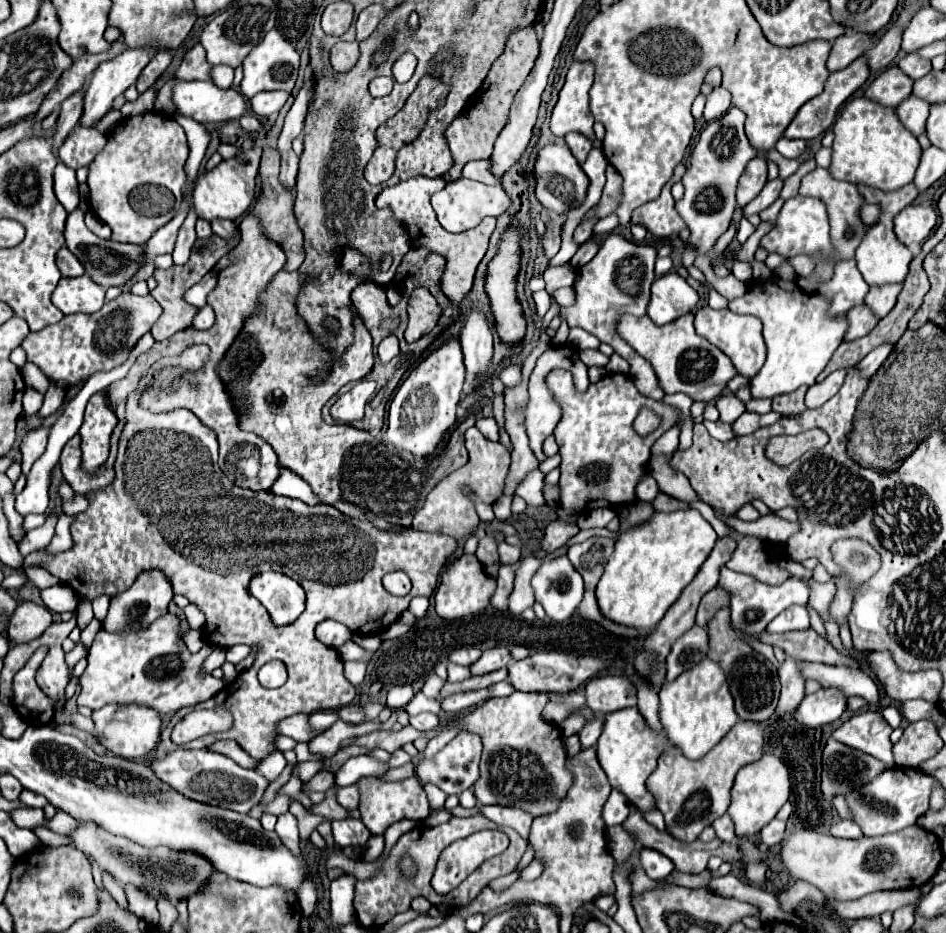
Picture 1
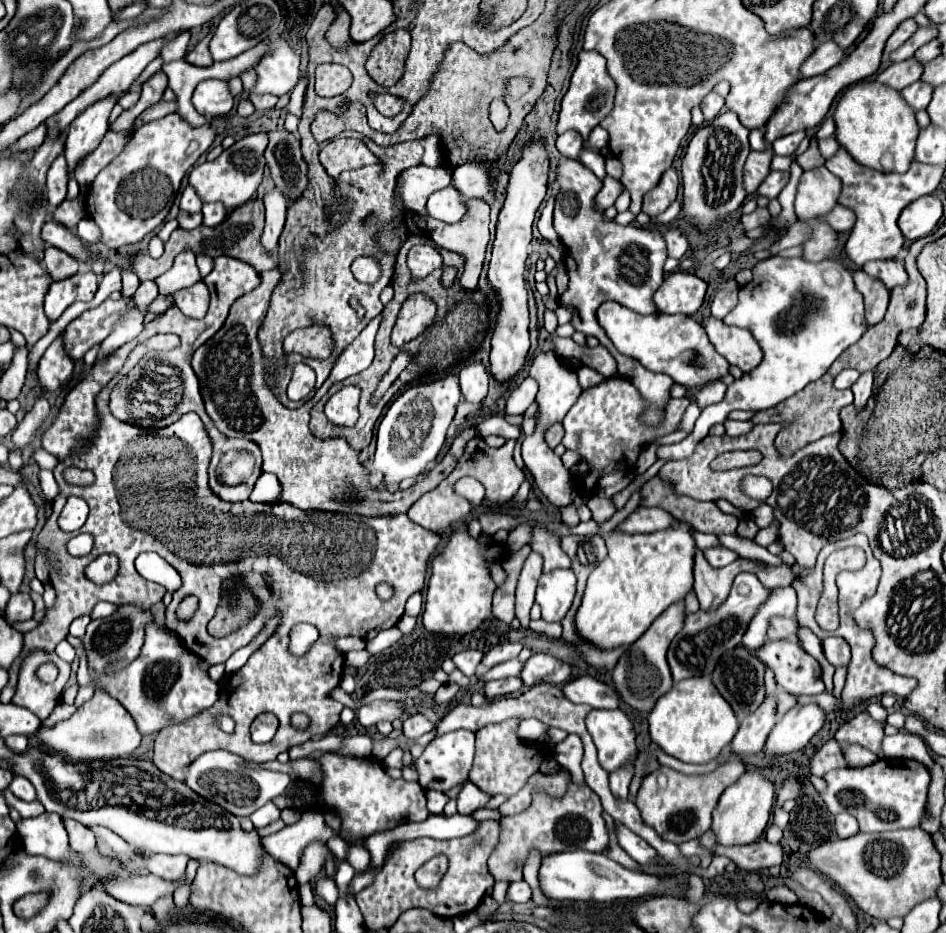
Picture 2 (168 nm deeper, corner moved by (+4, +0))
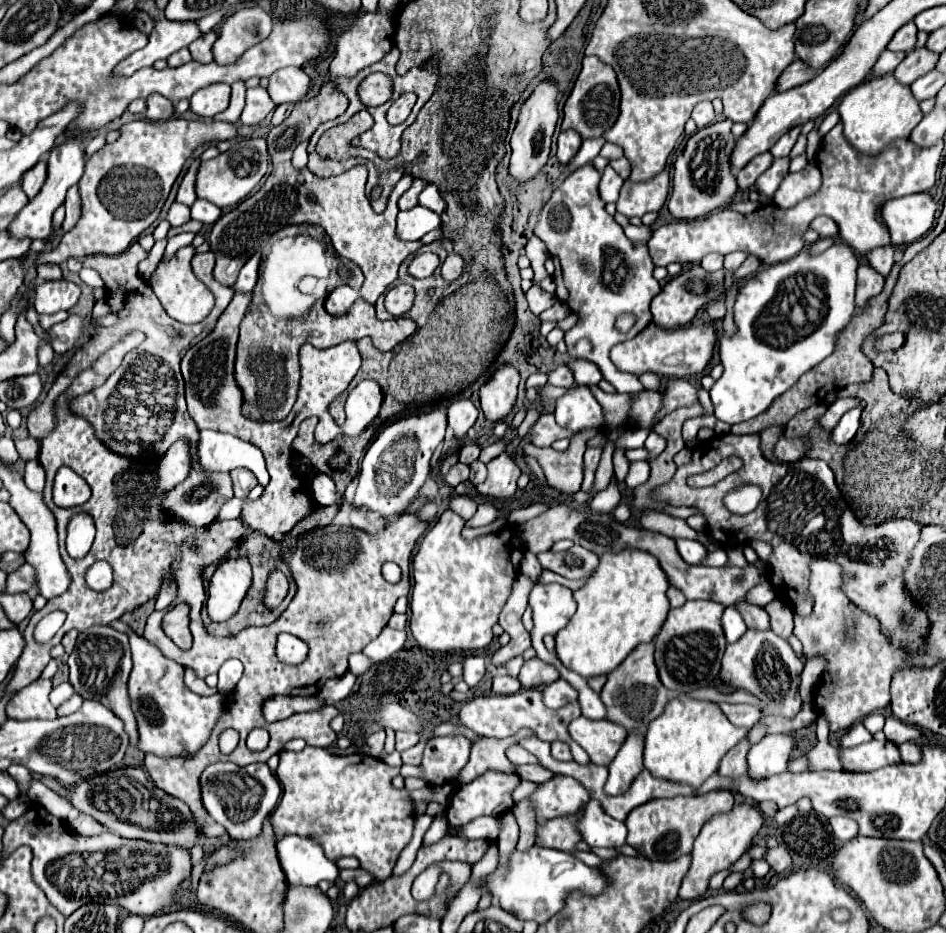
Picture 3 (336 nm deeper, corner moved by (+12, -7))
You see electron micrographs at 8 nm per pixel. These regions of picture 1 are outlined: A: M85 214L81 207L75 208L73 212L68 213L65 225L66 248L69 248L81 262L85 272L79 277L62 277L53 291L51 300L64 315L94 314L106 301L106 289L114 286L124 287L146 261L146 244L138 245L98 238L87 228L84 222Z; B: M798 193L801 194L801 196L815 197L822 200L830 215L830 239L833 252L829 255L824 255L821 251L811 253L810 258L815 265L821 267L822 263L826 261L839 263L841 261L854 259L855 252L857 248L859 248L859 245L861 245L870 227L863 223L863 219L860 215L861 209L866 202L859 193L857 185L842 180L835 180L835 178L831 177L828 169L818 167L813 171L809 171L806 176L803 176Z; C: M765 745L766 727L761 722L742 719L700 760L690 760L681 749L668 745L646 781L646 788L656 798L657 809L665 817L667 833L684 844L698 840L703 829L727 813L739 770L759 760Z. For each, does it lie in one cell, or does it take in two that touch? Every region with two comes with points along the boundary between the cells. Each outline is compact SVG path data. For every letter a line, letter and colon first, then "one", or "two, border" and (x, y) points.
A: two, border (84, 274), (86, 273), (105, 289)
B: one
C: one

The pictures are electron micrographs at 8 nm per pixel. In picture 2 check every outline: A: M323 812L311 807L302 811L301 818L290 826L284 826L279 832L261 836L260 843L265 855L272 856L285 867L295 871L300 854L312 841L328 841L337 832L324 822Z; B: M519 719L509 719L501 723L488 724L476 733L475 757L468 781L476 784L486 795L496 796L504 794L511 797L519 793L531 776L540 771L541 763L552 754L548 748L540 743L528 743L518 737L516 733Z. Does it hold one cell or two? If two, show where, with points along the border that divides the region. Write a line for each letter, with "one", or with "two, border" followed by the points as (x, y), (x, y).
A: one
B: one

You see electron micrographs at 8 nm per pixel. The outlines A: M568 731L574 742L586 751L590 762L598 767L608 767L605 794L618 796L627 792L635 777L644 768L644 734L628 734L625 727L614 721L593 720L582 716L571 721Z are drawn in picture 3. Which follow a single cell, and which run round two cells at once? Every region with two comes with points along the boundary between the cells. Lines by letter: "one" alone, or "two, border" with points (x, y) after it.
A: two, border (628, 734), (618, 750), (608, 766)

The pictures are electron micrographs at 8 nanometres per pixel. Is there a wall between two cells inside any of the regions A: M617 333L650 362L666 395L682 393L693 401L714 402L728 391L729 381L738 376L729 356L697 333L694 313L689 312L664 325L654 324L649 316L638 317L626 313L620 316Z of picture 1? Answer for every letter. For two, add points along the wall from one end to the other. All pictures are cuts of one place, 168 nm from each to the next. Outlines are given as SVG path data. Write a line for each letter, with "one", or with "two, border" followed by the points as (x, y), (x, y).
A: one

